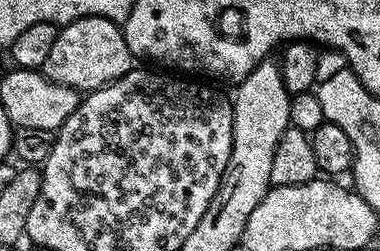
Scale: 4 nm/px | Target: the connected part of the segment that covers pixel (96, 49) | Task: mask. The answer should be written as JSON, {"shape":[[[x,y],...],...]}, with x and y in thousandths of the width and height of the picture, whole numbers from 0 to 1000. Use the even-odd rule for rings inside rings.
{"shape":[[[268,64],[208,72],[153,124],[145,171],[113,247],[108,283],[134,327],[232,375],[324,311],[355,263],[355,227],[334,183],[321,100]]]}

